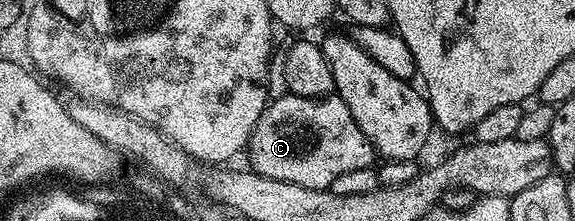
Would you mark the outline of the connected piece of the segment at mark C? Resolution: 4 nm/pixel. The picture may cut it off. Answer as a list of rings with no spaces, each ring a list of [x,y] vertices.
[[[291,93],[266,105],[249,137],[248,154],[248,165],[258,174],[316,190],[330,189],[343,172],[370,168],[379,158],[371,140],[367,140],[359,124],[355,124],[351,108],[347,108],[341,98],[304,98]]]

